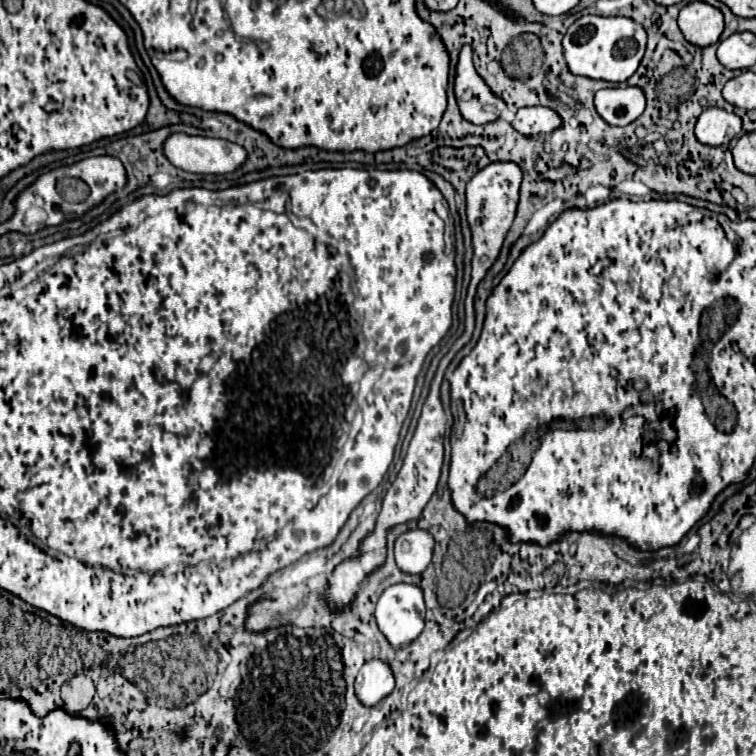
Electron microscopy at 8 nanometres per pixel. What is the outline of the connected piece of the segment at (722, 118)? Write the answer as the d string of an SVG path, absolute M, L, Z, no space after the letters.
M706 108L696 122L696 138L702 144L728 144L742 134L742 118L722 108Z

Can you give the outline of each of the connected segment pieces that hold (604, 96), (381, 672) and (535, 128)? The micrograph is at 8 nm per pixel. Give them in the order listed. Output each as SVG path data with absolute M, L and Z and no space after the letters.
M614 86L596 92L598 114L612 126L632 124L646 108L646 96L638 86Z
M380 658L368 660L362 666L354 686L356 686L356 694L360 702L368 706L378 704L394 688L394 672L390 668L390 662L380 660Z
M532 106L532 108L520 108L516 112L516 118L512 120L512 126L526 136L538 136L556 130L560 126L560 118L550 108Z

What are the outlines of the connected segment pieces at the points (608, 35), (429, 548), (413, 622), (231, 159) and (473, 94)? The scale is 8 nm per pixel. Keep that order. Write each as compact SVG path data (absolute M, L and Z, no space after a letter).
M580 16L566 32L562 46L568 68L572 74L606 80L606 82L626 82L640 66L646 50L648 34L642 24L626 16Z
M406 530L394 542L396 564L402 572L420 574L428 568L434 552L434 538L428 530Z
M416 584L386 588L376 604L376 622L392 646L410 644L424 628L424 592Z
M174 132L164 140L164 156L180 170L194 174L226 174L236 170L246 152L242 146L210 136Z
M460 50L460 60L456 68L454 94L462 116L472 124L486 124L498 120L500 112L506 108L506 102L492 94L490 86L480 78L472 66L468 50Z

